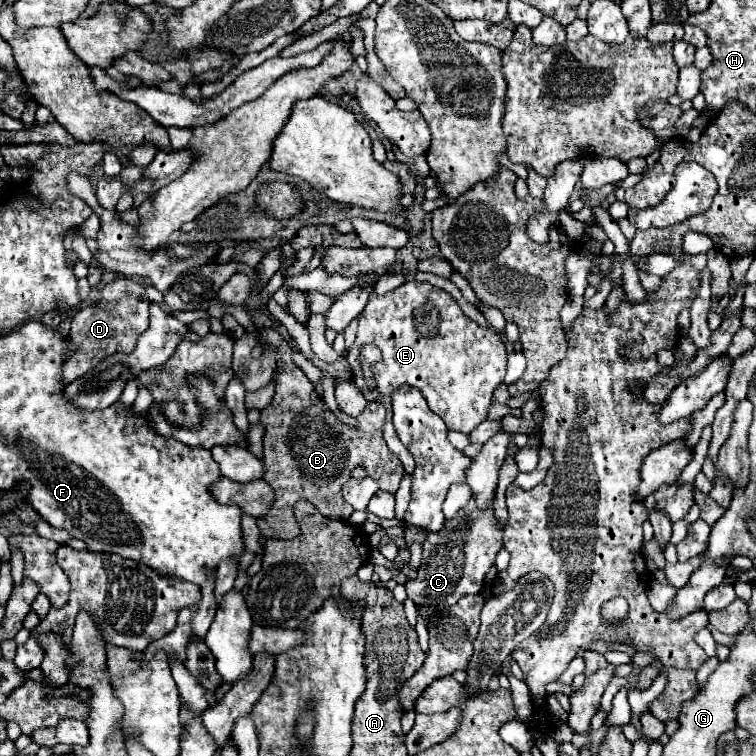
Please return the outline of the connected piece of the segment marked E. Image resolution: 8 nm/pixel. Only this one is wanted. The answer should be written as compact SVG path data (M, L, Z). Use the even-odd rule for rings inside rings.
M418 280L404 282L384 296L378 296L376 292L370 296L364 312L360 314L356 340L348 348L346 358L352 366L352 384L368 402L382 402L386 406L382 436L408 474L414 472L414 458L400 438L396 438L396 430L392 426L392 392L404 384L418 388L430 410L446 422L448 430L468 434L486 420L492 392L506 374L506 348L498 332L464 316L454 298L444 290ZM368 342L382 350L382 360L372 366L378 392L370 392L366 388L358 360L360 346Z

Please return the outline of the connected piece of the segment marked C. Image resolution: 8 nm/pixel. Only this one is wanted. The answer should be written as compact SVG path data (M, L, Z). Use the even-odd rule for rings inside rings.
M470 498L454 518L444 522L440 532L428 532L418 578L406 582L408 598L418 604L424 620L428 620L434 612L456 604L462 596L478 594L500 548L502 532L498 528L498 518L494 516L494 506L488 506L488 510L476 510L476 502Z

